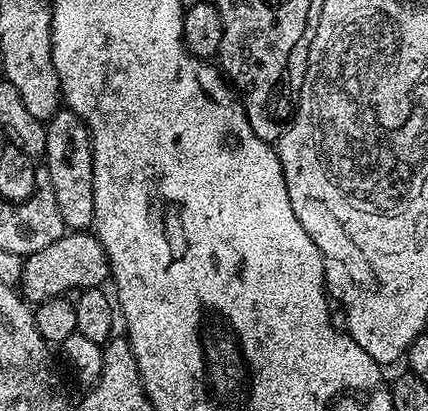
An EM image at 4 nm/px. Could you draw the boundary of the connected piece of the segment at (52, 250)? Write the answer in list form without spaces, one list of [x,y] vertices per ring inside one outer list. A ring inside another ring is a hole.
[[[65,232],[54,243],[24,258],[18,290],[29,303],[39,304],[67,295],[70,290],[100,288],[109,281],[108,257],[92,232]]]

